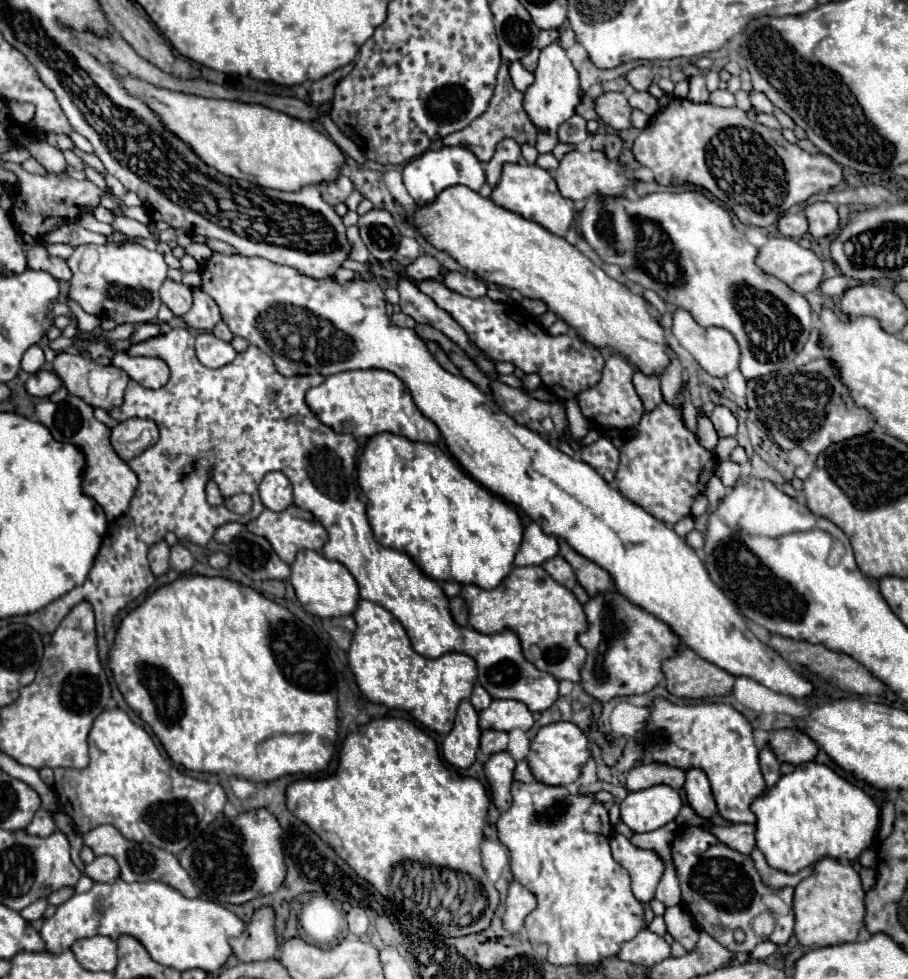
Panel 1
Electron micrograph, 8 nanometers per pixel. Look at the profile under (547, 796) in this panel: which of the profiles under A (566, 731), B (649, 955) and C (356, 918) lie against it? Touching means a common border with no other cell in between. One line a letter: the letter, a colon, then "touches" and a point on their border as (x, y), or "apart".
A: touches (550, 784)
B: touches (630, 940)
C: apart

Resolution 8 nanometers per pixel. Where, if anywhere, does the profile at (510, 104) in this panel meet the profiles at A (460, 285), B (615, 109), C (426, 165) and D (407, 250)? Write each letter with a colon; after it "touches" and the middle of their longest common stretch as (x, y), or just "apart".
A: apart
B: apart
C: touches (467, 148)
D: apart

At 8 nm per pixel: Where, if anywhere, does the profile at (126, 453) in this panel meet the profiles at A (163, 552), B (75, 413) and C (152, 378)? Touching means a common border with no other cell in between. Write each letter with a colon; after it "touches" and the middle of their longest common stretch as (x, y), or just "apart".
A: apart
B: touches (115, 449)
C: apart

